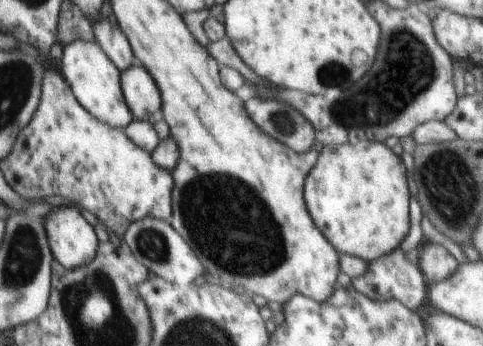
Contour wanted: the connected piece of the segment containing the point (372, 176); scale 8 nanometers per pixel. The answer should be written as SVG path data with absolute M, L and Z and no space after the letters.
M360 140L339 146L324 146L304 182L303 196L308 213L316 227L340 254L348 254L365 262L383 258L404 241L410 229L410 192L406 182L405 161L392 152L384 141Z

